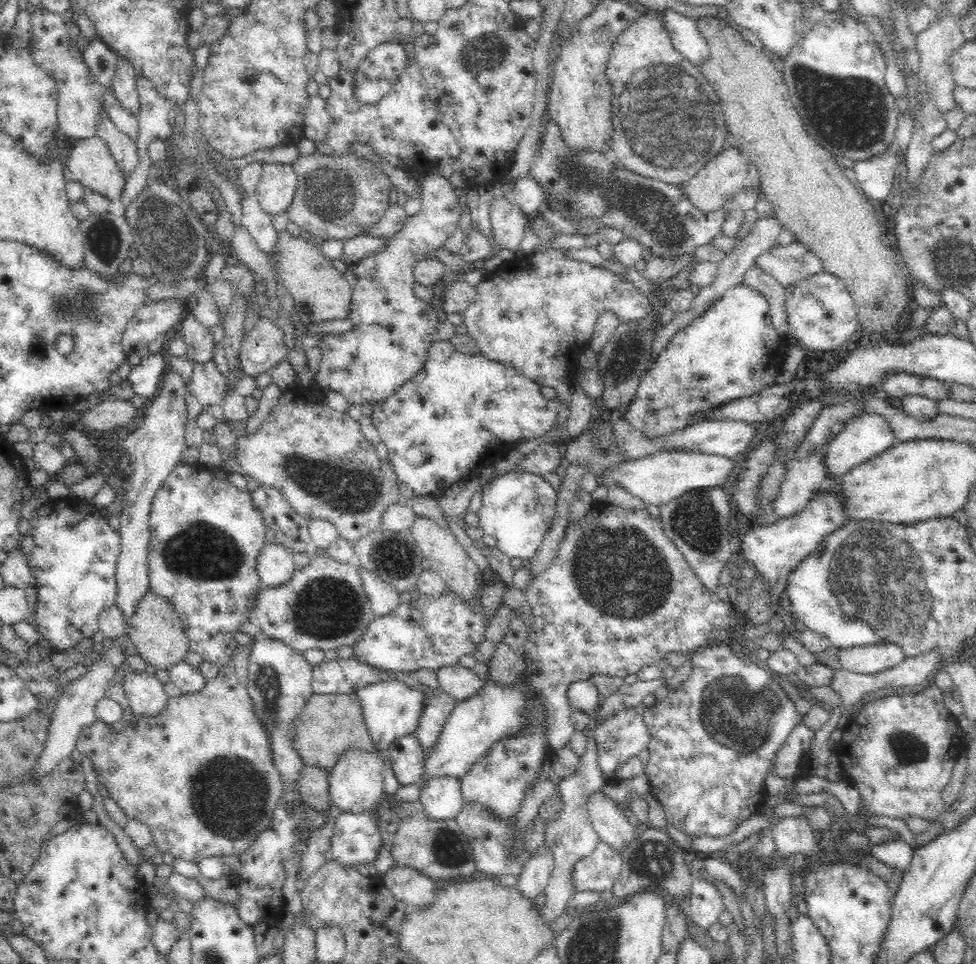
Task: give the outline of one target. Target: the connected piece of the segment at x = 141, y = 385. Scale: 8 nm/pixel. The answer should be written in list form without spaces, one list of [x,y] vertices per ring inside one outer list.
[[[162,347],[158,352],[149,352],[141,358],[138,366],[133,366],[127,379],[132,381],[132,387],[138,396],[151,399],[158,391],[160,380],[165,378],[166,362],[168,362],[168,348]]]

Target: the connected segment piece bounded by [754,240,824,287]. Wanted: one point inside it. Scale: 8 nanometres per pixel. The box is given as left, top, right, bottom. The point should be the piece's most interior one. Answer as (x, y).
(788, 264)

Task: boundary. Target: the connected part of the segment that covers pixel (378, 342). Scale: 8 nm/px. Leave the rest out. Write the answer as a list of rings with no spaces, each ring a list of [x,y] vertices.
[[[435,168],[418,176],[422,206],[408,218],[406,226],[392,236],[392,242],[378,254],[349,264],[344,277],[354,287],[350,316],[354,327],[343,333],[324,335],[318,342],[322,360],[317,384],[342,394],[348,404],[358,406],[384,400],[405,380],[413,377],[432,344],[430,332],[439,321],[431,303],[416,297],[412,266],[444,243],[458,228],[461,207],[451,180]]]

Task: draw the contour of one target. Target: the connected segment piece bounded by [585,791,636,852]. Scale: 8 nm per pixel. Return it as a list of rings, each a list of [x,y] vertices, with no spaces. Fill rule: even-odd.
[[[604,792],[589,794],[585,807],[601,844],[610,844],[622,852],[623,846],[636,836],[636,828],[625,817],[623,808]]]

